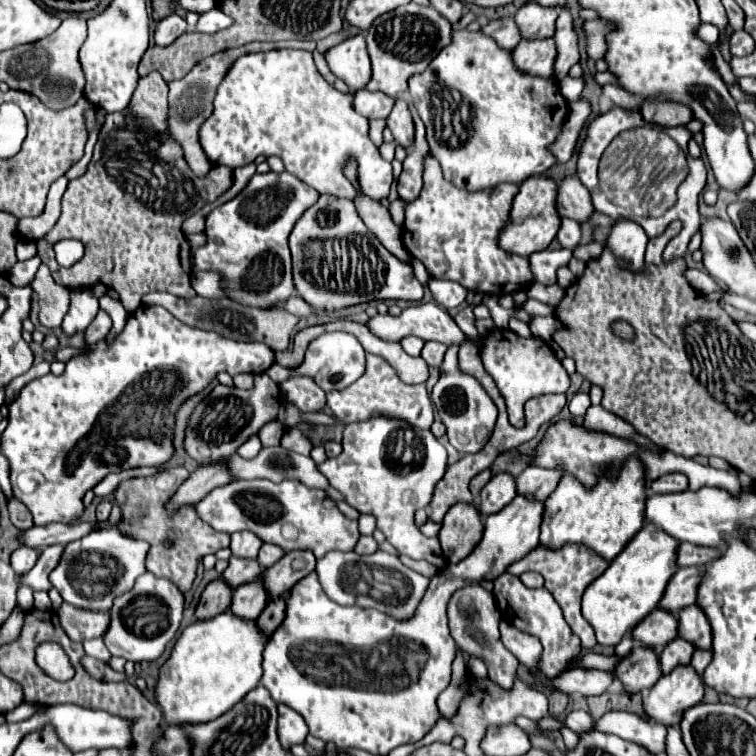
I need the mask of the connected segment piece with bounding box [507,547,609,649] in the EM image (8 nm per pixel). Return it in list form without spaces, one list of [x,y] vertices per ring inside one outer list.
[[[563,547],[559,551],[547,551],[547,549],[533,549],[533,553],[529,553],[525,559],[513,563],[507,571],[513,575],[521,575],[525,571],[537,571],[545,577],[545,587],[547,591],[555,597],[555,601],[559,603],[559,607],[563,609],[565,621],[569,623],[569,627],[575,631],[575,635],[581,639],[585,649],[593,649],[597,645],[597,641],[593,639],[593,629],[589,629],[589,623],[581,617],[581,597],[585,593],[585,589],[609,567],[609,563],[597,559],[597,555],[589,555],[589,551],[585,551],[585,547]]]

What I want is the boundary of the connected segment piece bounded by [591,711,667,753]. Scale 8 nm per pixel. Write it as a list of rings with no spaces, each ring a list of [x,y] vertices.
[[[609,711],[603,717],[605,717],[603,723],[599,725],[599,719],[597,719],[591,731],[603,731],[605,735],[617,735],[623,739],[631,739],[655,753],[665,751],[665,737],[667,737],[665,727],[655,725],[627,711]]]

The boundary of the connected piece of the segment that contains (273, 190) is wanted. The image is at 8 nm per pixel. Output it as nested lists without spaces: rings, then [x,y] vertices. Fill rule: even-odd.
[[[287,171],[253,175],[249,185],[235,199],[209,213],[205,223],[207,243],[191,251],[193,271],[219,273],[225,279],[229,297],[241,305],[257,309],[279,307],[295,293],[287,237],[317,199],[319,193],[313,187]]]

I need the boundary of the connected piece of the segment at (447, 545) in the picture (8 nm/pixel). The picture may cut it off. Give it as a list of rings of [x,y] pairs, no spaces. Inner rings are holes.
[[[463,503],[453,505],[447,511],[443,519],[443,527],[439,531],[439,541],[445,561],[459,563],[461,559],[465,559],[479,543],[481,531],[483,531],[483,523],[477,507]]]

